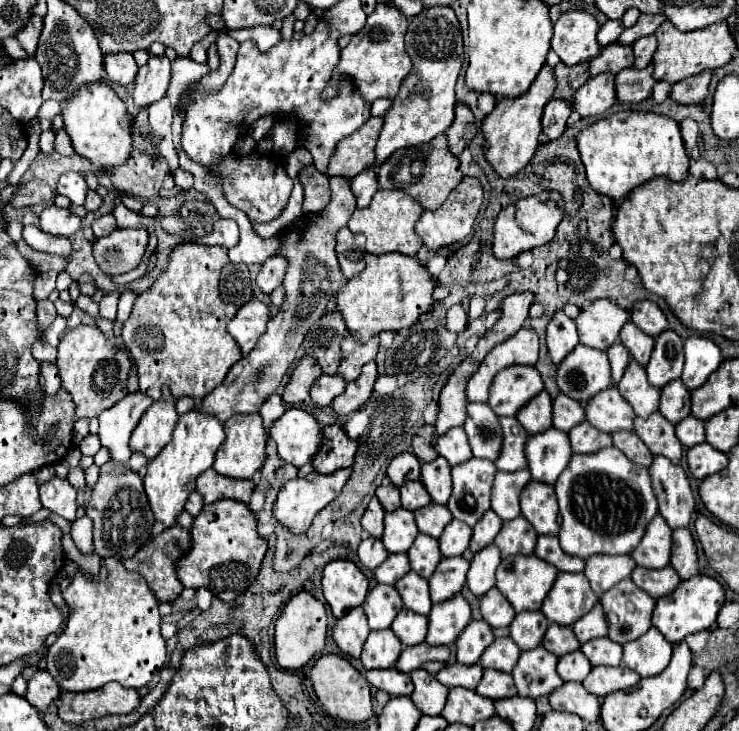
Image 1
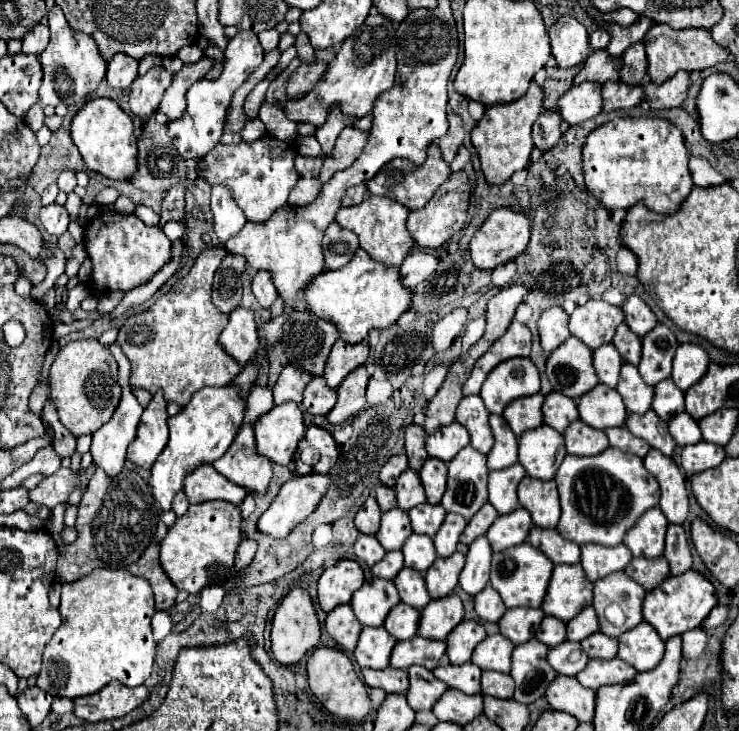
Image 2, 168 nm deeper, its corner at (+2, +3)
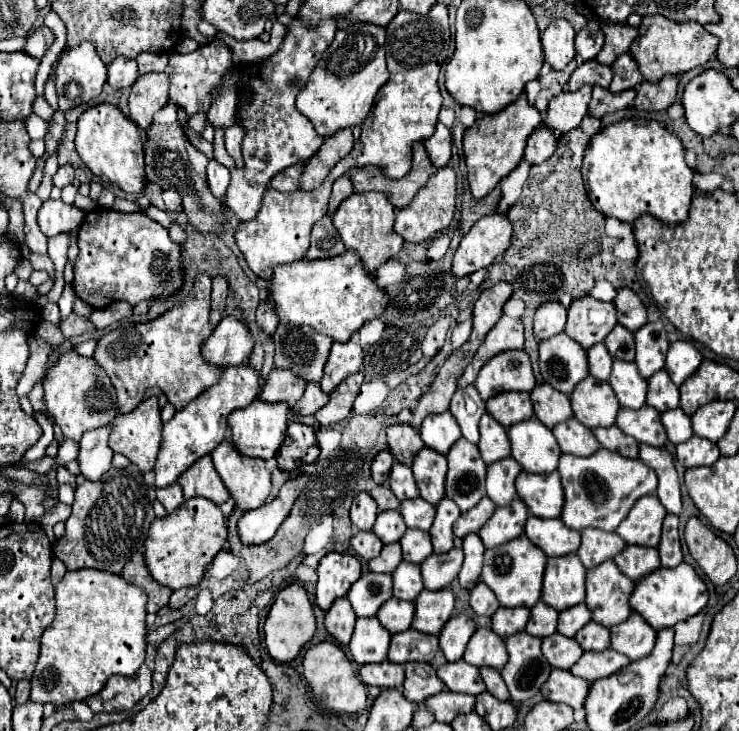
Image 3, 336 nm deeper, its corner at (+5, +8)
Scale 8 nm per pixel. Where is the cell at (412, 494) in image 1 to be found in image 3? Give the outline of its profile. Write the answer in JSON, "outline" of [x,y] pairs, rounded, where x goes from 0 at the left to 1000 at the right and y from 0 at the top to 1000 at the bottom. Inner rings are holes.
{"outline":[[[545,633],[532,636],[532,642],[526,647],[526,666],[537,677],[540,685],[567,680],[559,644],[556,644],[556,639],[545,639]]]}

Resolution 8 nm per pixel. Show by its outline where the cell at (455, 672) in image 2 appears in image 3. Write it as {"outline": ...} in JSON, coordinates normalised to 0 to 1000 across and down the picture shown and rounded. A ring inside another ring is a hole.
{"outline":[[[627,902],[616,907],[602,907],[591,915],[594,929],[605,937],[608,945],[613,948],[635,948],[635,951],[648,951],[656,945],[656,934],[648,923],[645,912],[637,912]]]}

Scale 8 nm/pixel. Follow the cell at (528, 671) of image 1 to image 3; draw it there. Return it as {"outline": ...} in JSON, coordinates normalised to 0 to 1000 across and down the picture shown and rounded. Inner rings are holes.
{"outline":[[[705,863],[686,871],[683,885],[689,893],[689,904],[678,915],[678,926],[691,948],[691,956],[719,956],[746,921],[746,910],[732,893],[732,874]]]}

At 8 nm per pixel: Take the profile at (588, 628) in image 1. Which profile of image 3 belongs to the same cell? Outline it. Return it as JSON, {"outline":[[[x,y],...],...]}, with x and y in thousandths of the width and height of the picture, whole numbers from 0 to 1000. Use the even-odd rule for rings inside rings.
{"outline":[[[783,825],[778,830],[770,830],[767,836],[756,839],[756,855],[754,855],[754,866],[765,869],[765,871],[778,871],[778,866],[794,855],[800,850],[800,836],[794,833],[792,825]]]}

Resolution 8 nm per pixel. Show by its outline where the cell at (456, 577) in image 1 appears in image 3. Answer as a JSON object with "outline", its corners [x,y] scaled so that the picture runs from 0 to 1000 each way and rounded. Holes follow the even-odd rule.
{"outline":[[[616,748],[599,759],[591,759],[591,756],[581,759],[570,770],[570,787],[572,787],[575,803],[586,808],[602,806],[621,787],[624,773],[627,773],[627,754]]]}

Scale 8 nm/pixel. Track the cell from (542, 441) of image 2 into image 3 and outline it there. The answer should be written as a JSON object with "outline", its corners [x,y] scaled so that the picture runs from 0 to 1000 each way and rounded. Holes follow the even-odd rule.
{"outline":[[[724,570],[697,579],[689,590],[691,625],[716,647],[746,647],[754,642],[759,614],[743,584]]]}

